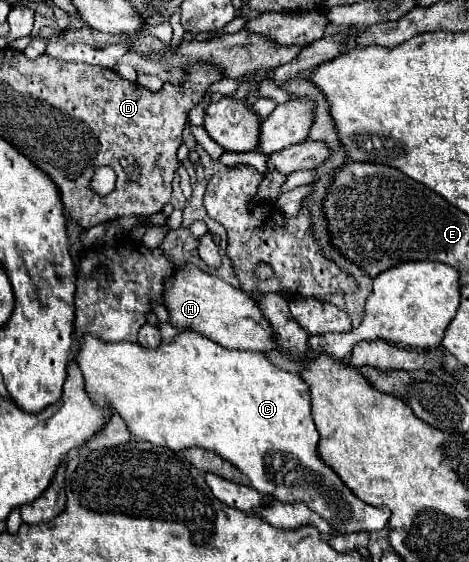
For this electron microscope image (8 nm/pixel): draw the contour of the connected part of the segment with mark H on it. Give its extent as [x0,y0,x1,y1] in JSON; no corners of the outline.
[164,264,280,352]

